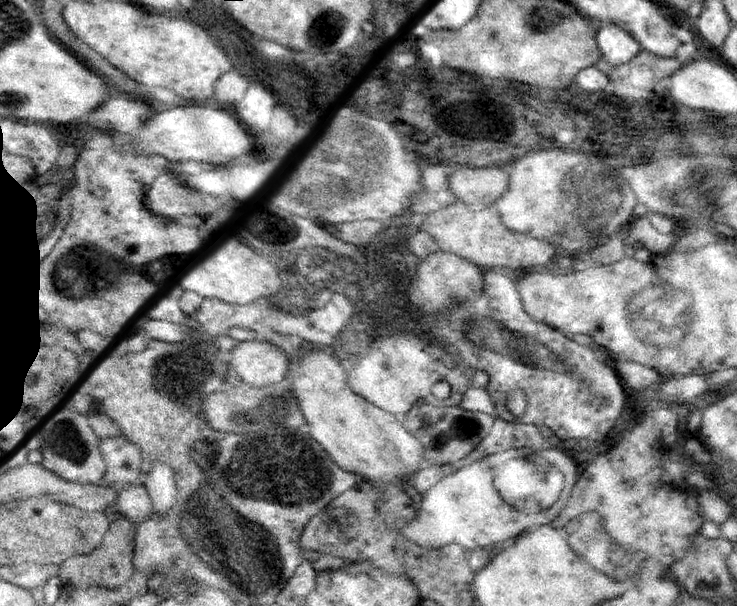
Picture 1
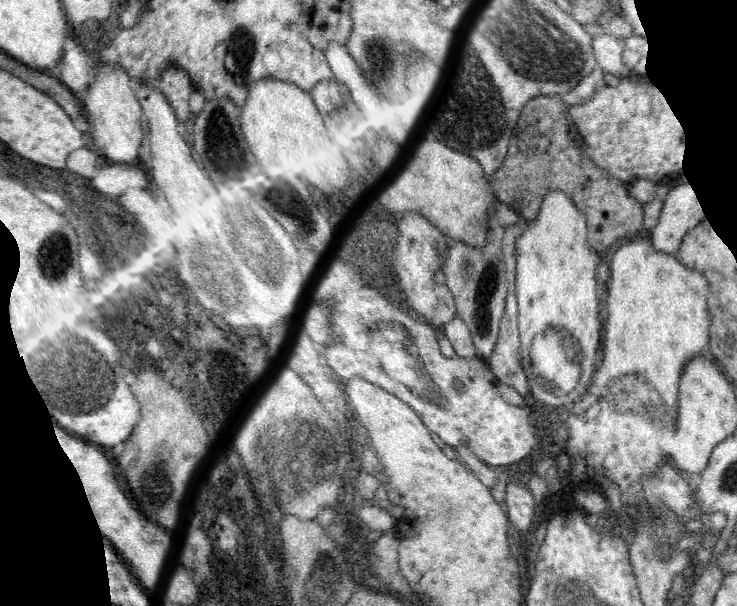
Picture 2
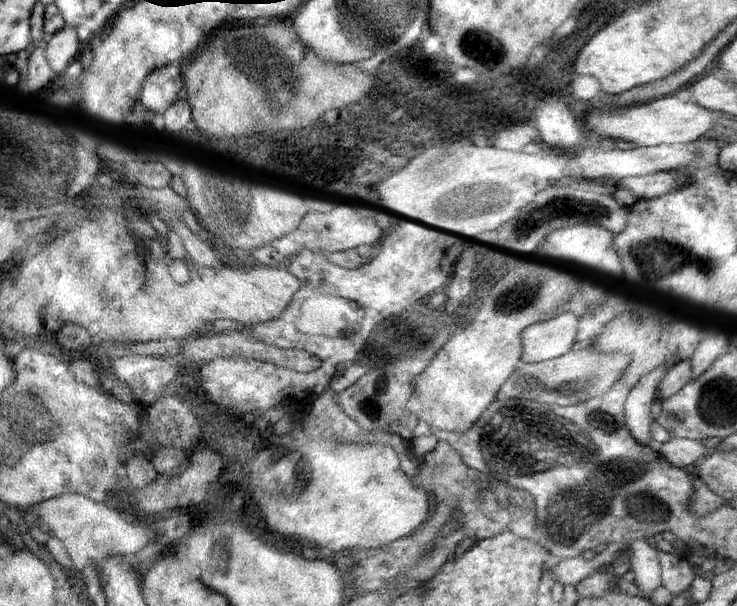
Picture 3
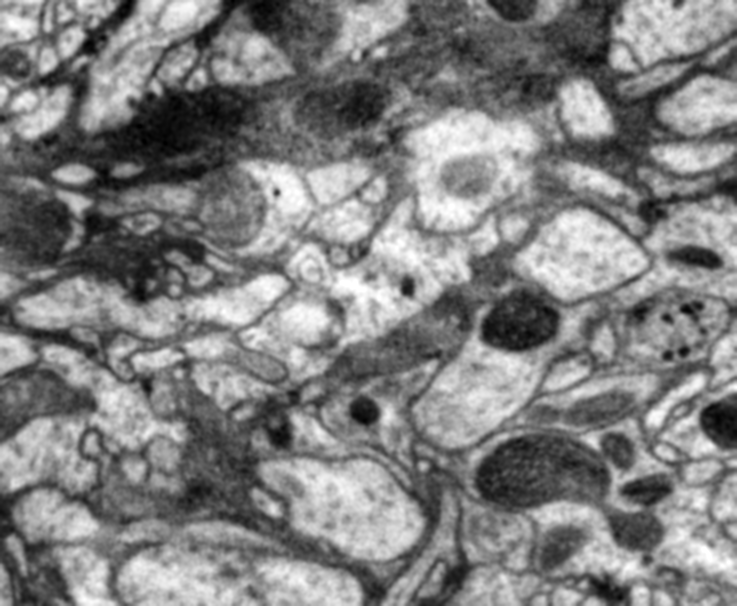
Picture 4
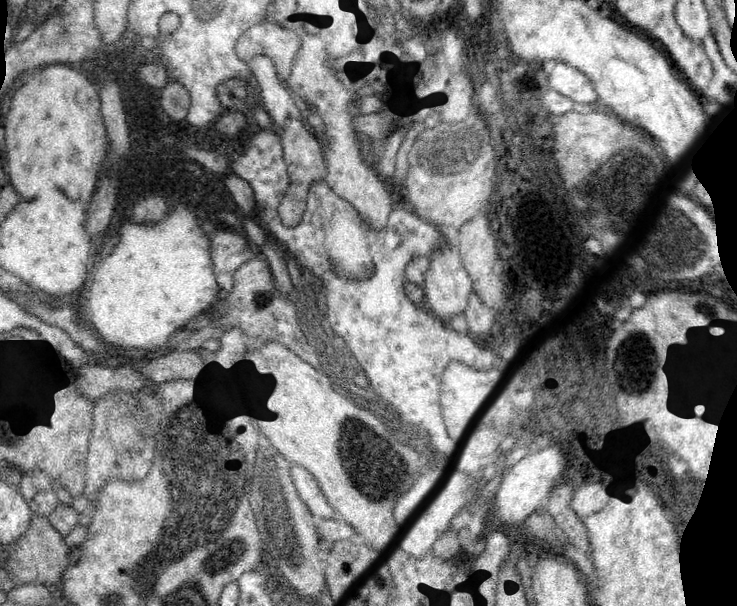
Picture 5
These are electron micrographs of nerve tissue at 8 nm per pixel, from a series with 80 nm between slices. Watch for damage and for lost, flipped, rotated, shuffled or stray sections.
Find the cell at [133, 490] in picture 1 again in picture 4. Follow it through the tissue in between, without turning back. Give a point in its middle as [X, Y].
[699, 472]

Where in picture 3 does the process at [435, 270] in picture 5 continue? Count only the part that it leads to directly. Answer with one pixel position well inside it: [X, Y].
[343, 231]

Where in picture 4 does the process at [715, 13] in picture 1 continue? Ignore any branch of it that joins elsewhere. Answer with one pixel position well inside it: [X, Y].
[68, 43]

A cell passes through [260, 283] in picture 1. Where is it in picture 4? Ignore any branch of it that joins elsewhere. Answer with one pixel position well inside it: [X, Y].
[583, 254]

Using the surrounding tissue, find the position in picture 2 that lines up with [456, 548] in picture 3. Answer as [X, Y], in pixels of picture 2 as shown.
[590, 156]

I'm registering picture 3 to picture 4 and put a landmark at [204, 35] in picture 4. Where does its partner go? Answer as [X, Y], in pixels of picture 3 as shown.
[187, 67]

